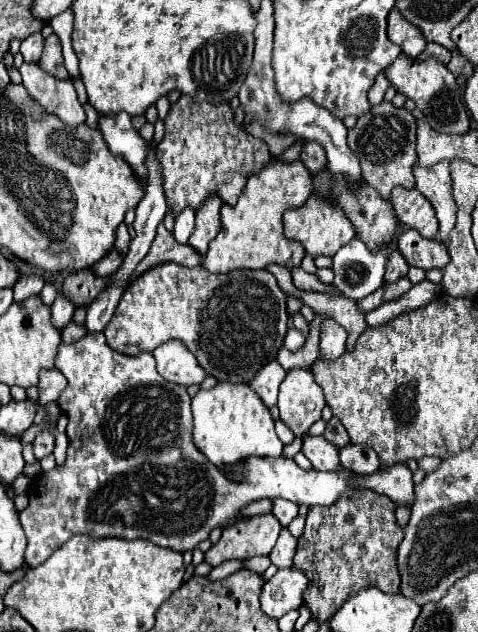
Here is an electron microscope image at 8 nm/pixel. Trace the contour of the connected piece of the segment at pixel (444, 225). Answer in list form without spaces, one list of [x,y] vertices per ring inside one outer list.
[[[441,160],[433,168],[421,168],[415,164],[415,182],[417,190],[423,192],[427,200],[431,200],[437,220],[439,220],[439,236],[447,244],[451,232],[457,222],[457,204],[453,200],[453,180],[449,170],[449,160]]]

